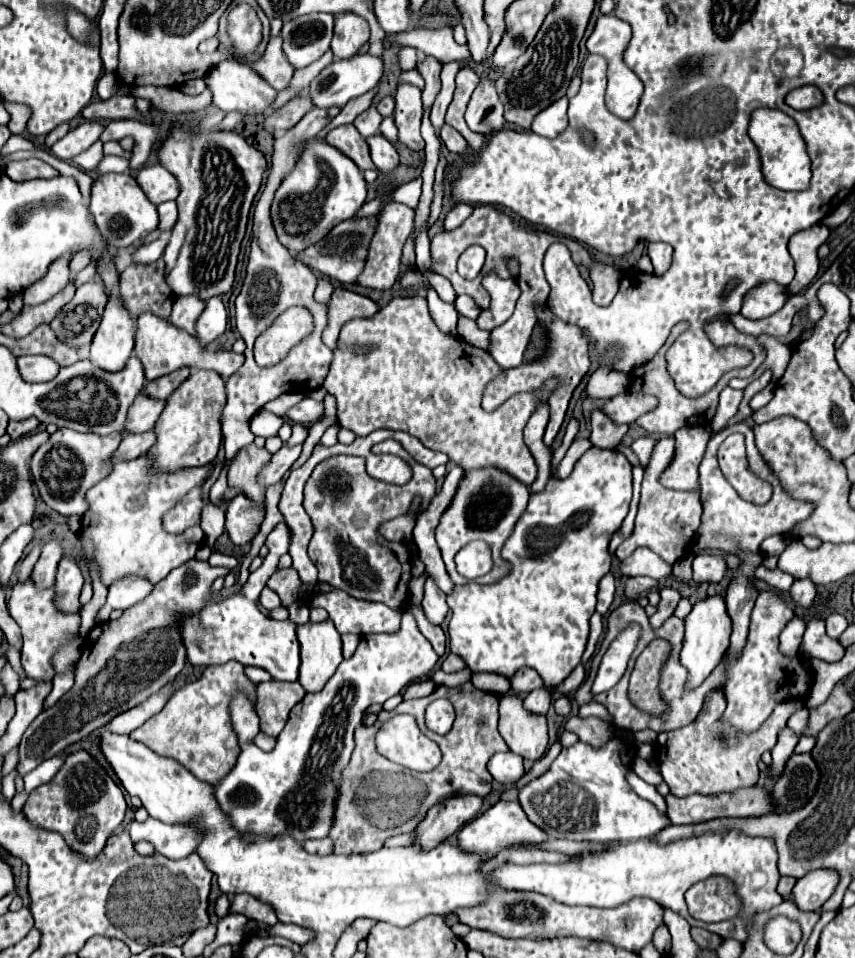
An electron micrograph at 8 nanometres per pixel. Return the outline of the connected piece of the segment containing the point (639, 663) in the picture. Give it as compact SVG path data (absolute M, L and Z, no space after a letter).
M662 638L652 640L638 656L630 676L628 698L634 706L650 716L664 716L668 712L668 704L664 704L664 698L660 694L660 672L662 658L668 658L670 650L670 642Z

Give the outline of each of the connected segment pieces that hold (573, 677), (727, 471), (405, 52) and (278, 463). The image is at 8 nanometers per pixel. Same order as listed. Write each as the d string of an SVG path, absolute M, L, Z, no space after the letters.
M580 664L580 666L576 666L576 670L564 682L560 682L560 686L554 688L554 692L558 692L558 694L570 694L570 692L574 692L582 684L582 680L584 680L584 666Z
M730 434L719 447L719 467L724 478L736 488L736 492L750 502L764 504L772 496L772 486L750 474L746 464L744 436Z
M400 48L398 62L400 62L402 70L412 70L418 62L418 50L416 48Z
M284 444L284 446L272 456L272 462L260 472L260 484L262 484L262 486L276 484L276 482L288 472L288 468L294 464L294 460L300 456L300 452L302 452L302 444L298 444L298 446L288 446L288 444Z

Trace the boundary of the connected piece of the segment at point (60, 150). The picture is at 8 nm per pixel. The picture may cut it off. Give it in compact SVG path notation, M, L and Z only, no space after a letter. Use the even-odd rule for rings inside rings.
M86 122L76 128L72 128L64 138L60 138L50 150L60 160L70 160L72 156L88 150L102 134L102 124L98 122Z

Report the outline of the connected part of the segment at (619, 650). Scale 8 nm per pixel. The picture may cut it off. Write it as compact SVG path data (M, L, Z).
M628 624L618 638L610 644L610 648L606 650L602 664L598 668L594 686L592 686L592 694L600 694L610 690L612 686L616 686L616 682L620 682L620 678L626 672L628 660L632 656L632 652L636 650L638 638L640 638L640 626L638 624Z

